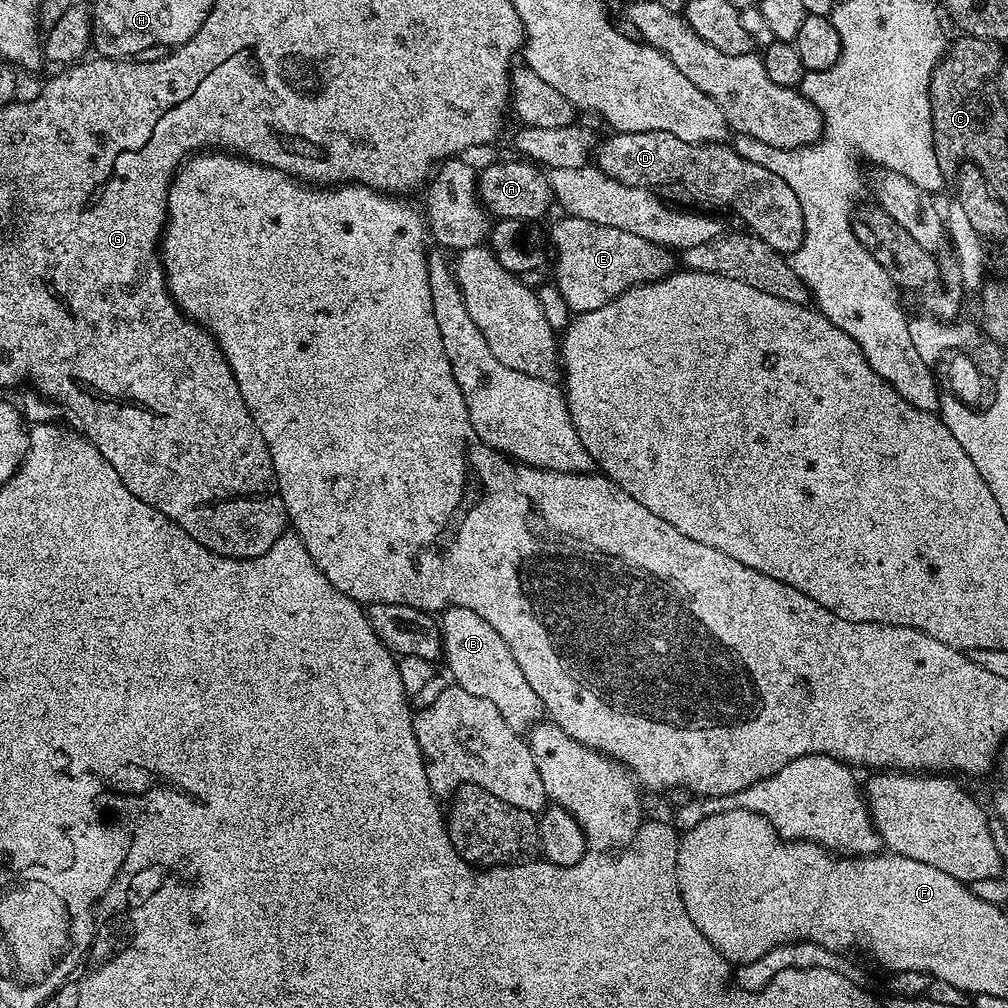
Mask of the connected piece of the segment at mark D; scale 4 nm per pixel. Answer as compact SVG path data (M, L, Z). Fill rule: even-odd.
M617 131L615 134L612 134L612 137L609 138L608 141L605 142L604 145L601 143L599 145L600 148L600 161L598 161L598 167L605 174L610 176L613 179L620 180L626 186L634 186L634 187L642 187L649 188L651 190L659 189L659 184L668 184L672 182L672 180L676 176L680 176L677 181L677 185L683 186L684 188L688 187L690 191L697 192L698 195L701 196L704 200L709 200L712 204L725 204L726 207L729 208L732 212L737 212L738 215L744 219L743 227L747 229L747 231L751 232L752 235L758 237L760 240L764 240L768 245L772 247L775 252L781 254L791 254L795 252L796 248L799 246L801 239L804 236L804 226L803 226L803 214L800 203L798 202L798 198L794 194L794 190L790 190L790 186L787 184L783 178L776 175L775 171L772 171L769 167L763 168L760 164L755 164L752 160L743 160L742 157L739 156L738 153L735 152L732 148L727 148L727 143L717 142L717 143L704 143L702 145L699 144L687 144L684 141L680 141L677 137L670 133L666 132L619 132Z

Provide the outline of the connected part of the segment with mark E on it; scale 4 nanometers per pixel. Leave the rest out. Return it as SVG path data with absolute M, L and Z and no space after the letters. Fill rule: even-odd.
M561 215L561 220L552 228L550 248L556 251L556 288L573 313L579 314L598 310L603 304L615 300L617 296L635 288L637 284L652 284L656 280L663 280L665 276L672 275L677 267L678 260L668 248L647 241L626 230L615 229L612 226L596 225L583 218Z

